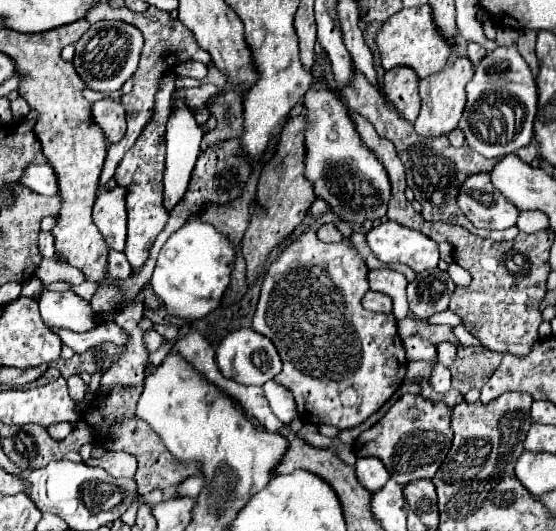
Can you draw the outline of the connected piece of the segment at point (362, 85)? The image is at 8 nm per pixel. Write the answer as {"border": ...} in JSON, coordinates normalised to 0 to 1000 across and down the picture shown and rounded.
{"border":[[[638,136],[635,154],[613,169],[617,181],[624,185],[624,196],[642,207],[653,222],[660,222],[678,252],[685,260],[700,260],[710,279],[714,279],[714,294],[721,298],[725,313],[728,313],[728,328],[732,328],[732,350],[743,358],[746,377],[757,380],[761,395],[761,411],[772,418],[804,418],[804,422],[826,422],[833,429],[840,429],[844,437],[851,437],[854,444],[869,444],[869,448],[883,448],[883,452],[923,452],[933,437],[930,426],[919,426],[915,433],[862,433],[854,429],[836,407],[833,399],[822,392],[818,373],[822,373],[822,354],[833,347],[833,339],[840,335],[840,328],[862,328],[865,320],[883,320],[887,316],[887,301],[876,301],[869,294],[862,294],[854,282],[847,282],[844,275],[829,275],[818,279],[811,275],[808,260],[786,256],[786,260],[757,260],[746,245],[739,230],[728,230],[728,222],[718,222],[718,215],[710,207],[703,207],[696,200],[696,192],[689,192],[685,177],[660,154],[660,147],[646,136]]]}

